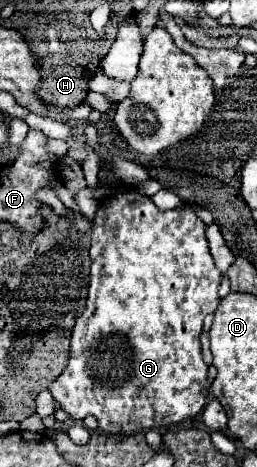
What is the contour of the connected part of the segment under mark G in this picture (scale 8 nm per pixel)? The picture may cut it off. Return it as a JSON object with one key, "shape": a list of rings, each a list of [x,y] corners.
{"shape":[[[125,190],[117,196],[105,198],[99,202],[99,210],[95,214],[95,224],[93,224],[93,236],[91,236],[91,286],[89,286],[89,296],[87,296],[87,306],[83,314],[77,318],[71,334],[71,352],[69,360],[65,364],[65,372],[59,374],[59,378],[49,386],[49,392],[53,398],[59,402],[59,406],[73,418],[85,418],[85,416],[95,416],[99,420],[99,428],[107,434],[131,434],[131,432],[141,432],[153,426],[171,426],[177,422],[183,422],[187,418],[195,418],[203,406],[207,404],[207,398],[201,398],[203,384],[207,380],[207,364],[201,358],[201,328],[203,328],[203,318],[207,314],[213,314],[217,304],[219,304],[219,282],[221,282],[221,272],[213,264],[213,258],[209,254],[209,244],[205,238],[205,222],[197,216],[197,206],[195,204],[183,204],[173,210],[159,210],[153,200],[139,190]]]}

